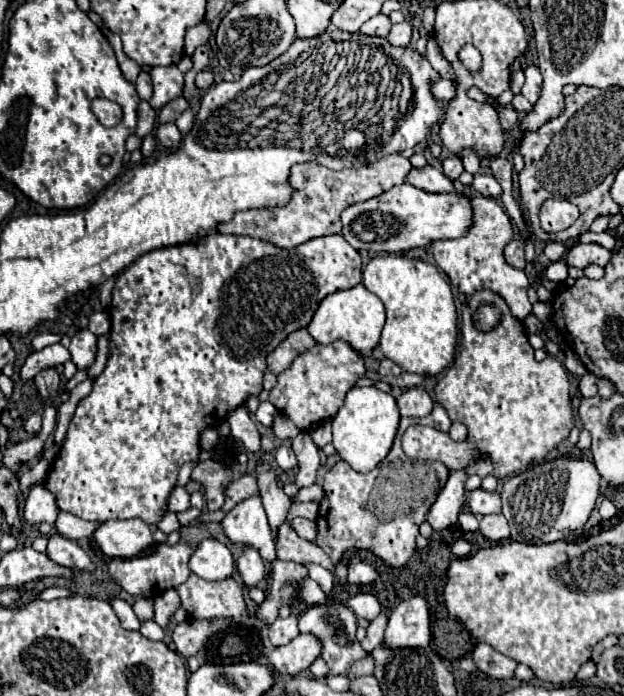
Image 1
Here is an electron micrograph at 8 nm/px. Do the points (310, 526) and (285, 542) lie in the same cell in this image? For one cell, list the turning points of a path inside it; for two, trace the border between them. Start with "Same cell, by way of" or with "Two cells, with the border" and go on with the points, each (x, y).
Two cells, with the border (290, 524), (290, 527), (292, 527), (292, 529), (294, 529), (294, 531), (296, 531), (296, 533), (302, 539), (307, 539), (308, 541), (314, 542)

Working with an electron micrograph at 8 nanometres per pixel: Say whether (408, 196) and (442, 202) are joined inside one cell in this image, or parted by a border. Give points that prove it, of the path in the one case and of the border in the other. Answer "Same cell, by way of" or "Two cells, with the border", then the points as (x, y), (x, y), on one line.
Same cell, by way of (415, 208)

